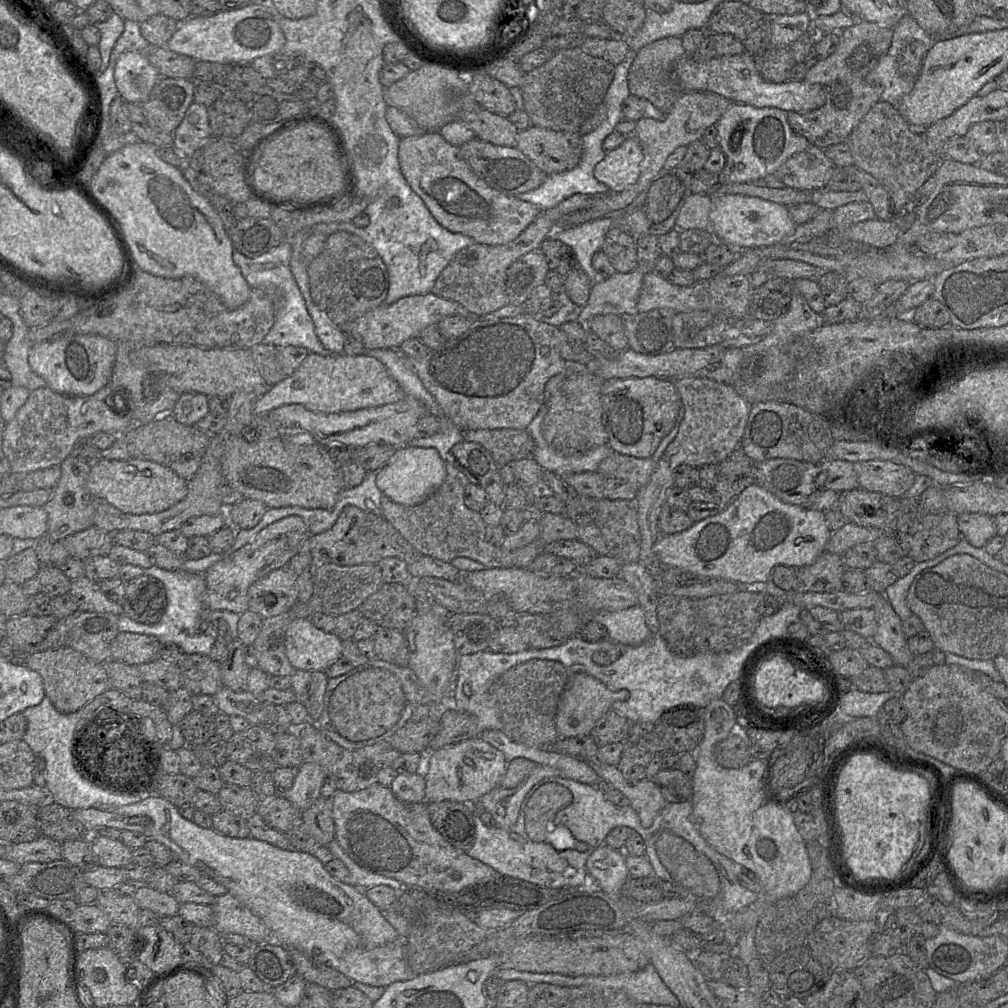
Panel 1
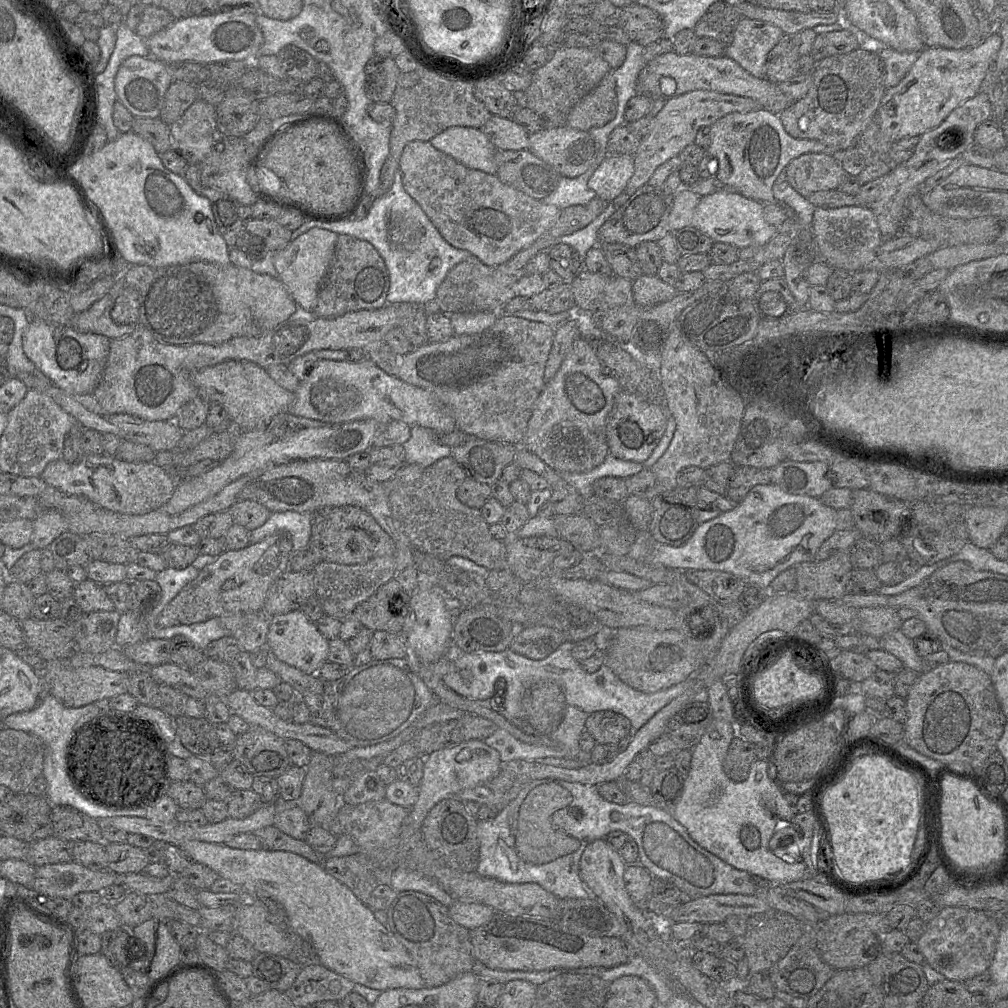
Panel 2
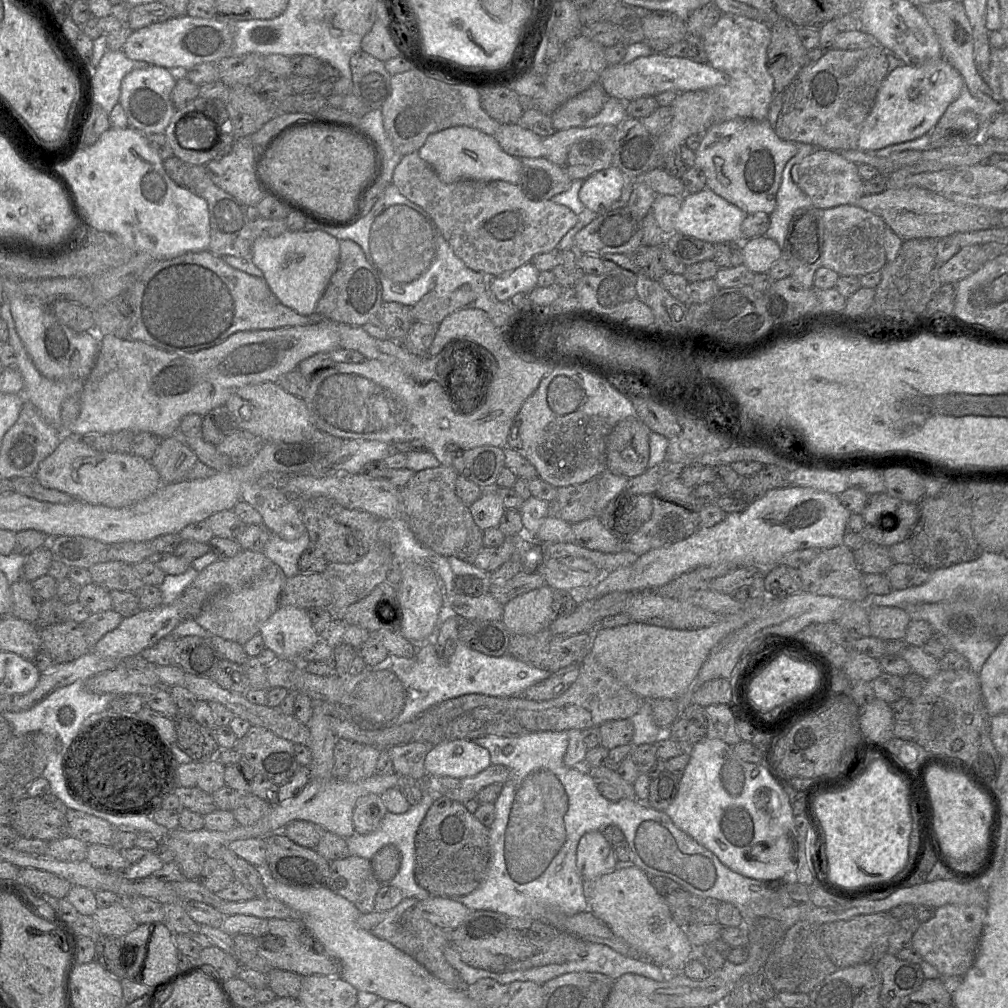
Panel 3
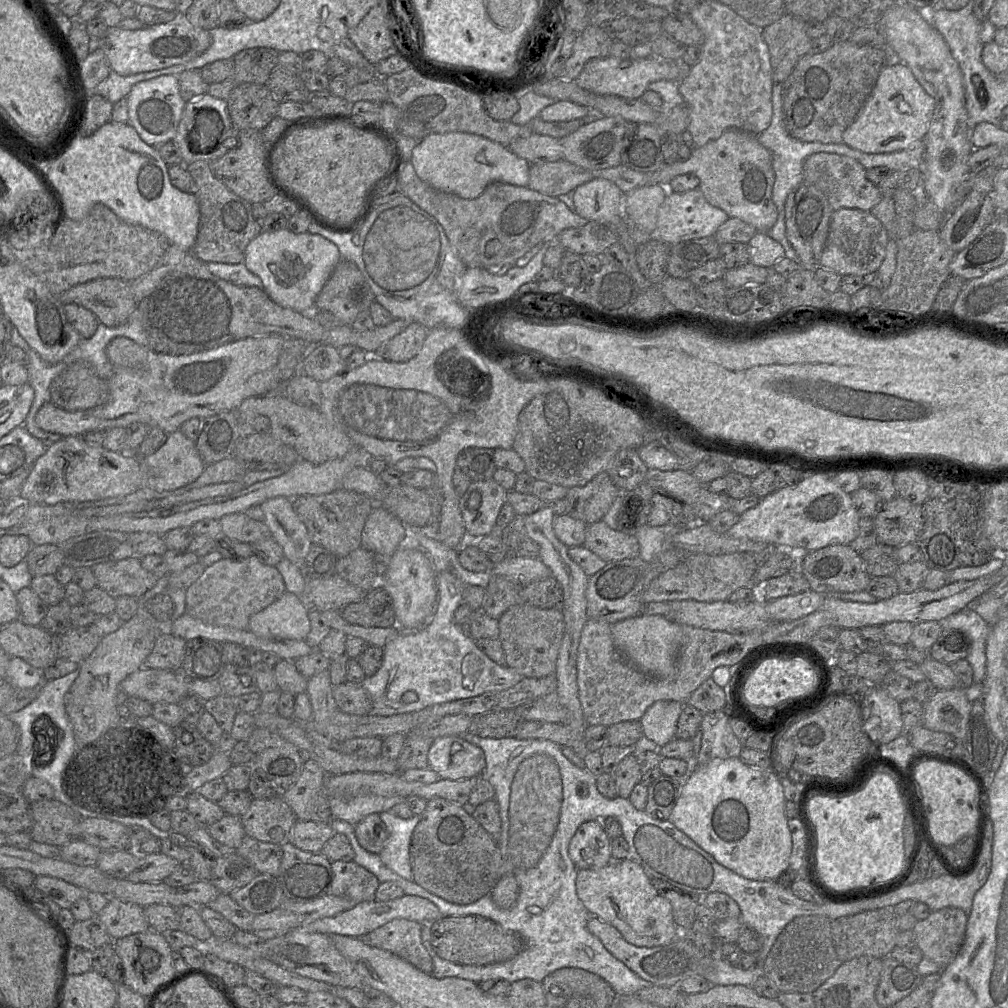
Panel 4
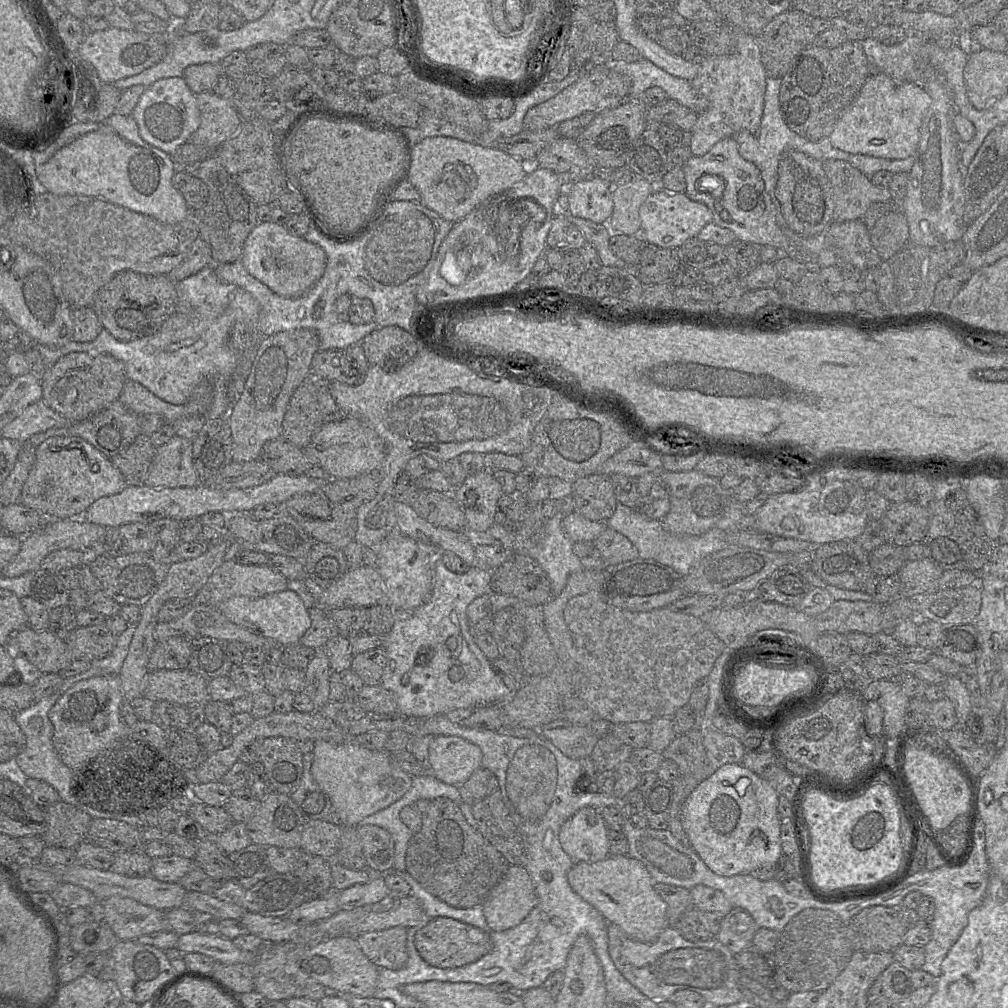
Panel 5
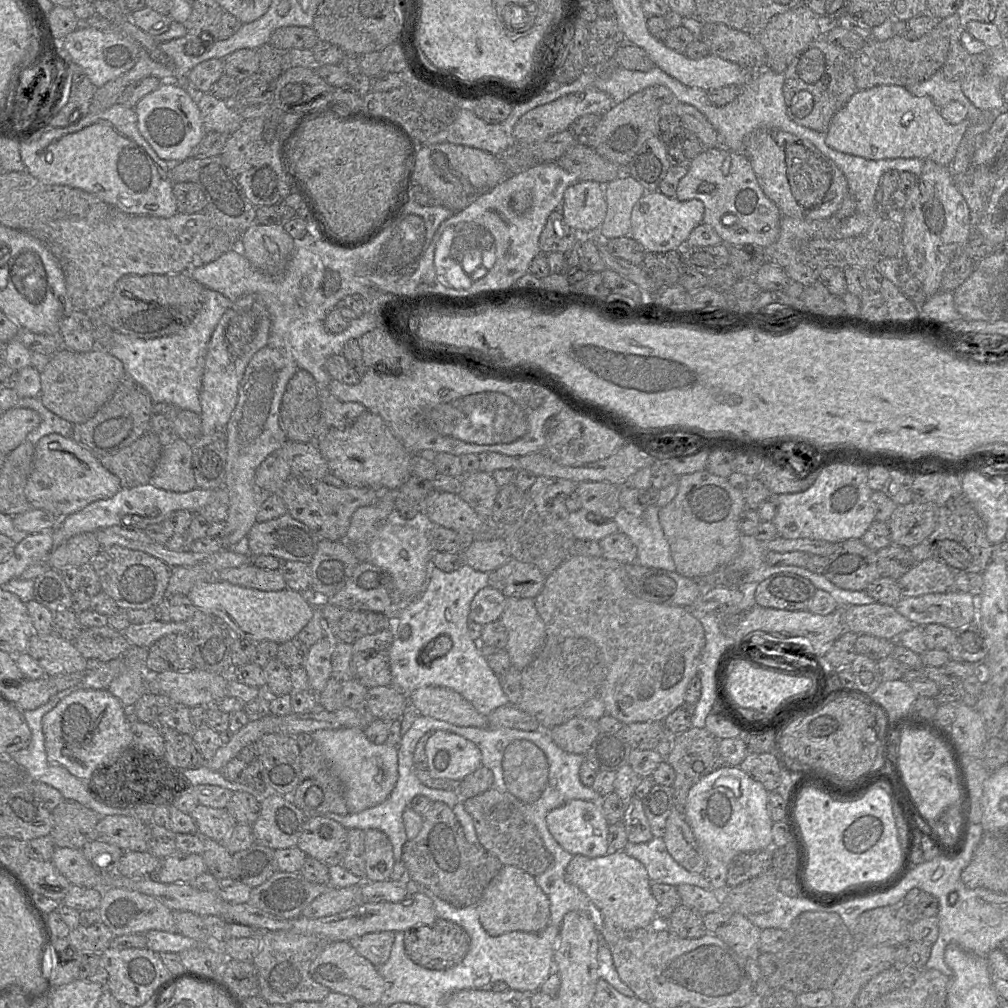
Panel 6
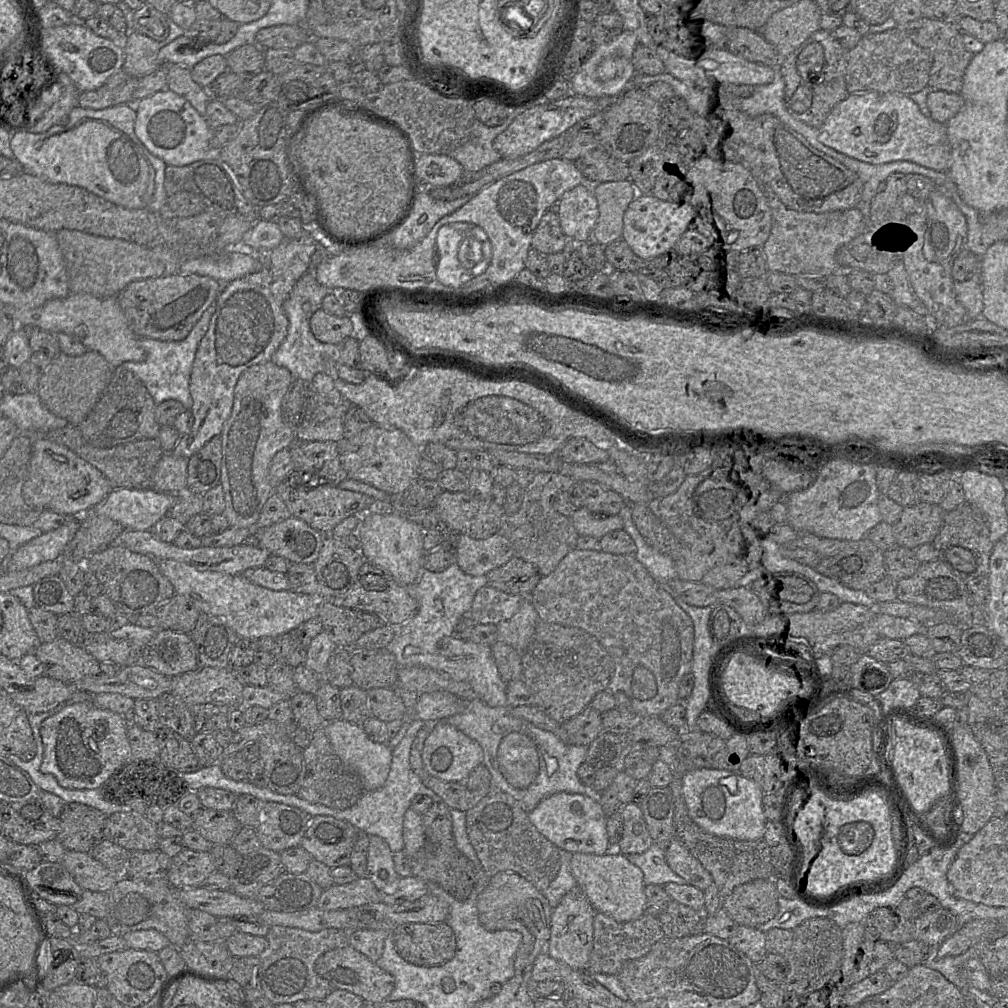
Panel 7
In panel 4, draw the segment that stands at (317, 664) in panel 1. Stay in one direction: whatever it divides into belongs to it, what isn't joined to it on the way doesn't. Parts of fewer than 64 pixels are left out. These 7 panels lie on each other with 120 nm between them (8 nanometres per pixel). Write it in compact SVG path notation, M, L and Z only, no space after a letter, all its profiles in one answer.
M286 591L278 600L250 617L248 630L266 639L305 640L310 632L309 607L301 598Z

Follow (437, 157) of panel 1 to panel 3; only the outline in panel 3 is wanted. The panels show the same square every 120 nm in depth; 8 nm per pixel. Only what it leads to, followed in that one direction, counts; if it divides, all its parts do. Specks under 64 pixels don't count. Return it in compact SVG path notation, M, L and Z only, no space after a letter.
M417 151L401 157L392 184L433 218L455 255L468 268L488 278L508 275L539 254L556 252L560 240L578 221L568 207L551 200L532 200L518 184L475 180L444 183Z

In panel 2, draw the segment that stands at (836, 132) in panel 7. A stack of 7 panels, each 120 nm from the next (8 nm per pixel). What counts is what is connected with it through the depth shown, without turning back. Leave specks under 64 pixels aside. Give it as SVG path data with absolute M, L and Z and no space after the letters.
M992 31L977 45L964 49L925 47L909 72L896 86L885 91L875 120L882 134L893 142L921 136L938 126L957 106L974 97L983 87L987 72L992 69L1002 38Z

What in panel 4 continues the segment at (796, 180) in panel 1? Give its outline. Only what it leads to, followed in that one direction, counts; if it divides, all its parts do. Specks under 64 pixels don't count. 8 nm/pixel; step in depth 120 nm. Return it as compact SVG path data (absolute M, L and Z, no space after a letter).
M827 152L812 154L804 161L802 174L803 182L821 191L834 211L842 208L871 211L884 196L877 185L867 179L866 168L848 156Z

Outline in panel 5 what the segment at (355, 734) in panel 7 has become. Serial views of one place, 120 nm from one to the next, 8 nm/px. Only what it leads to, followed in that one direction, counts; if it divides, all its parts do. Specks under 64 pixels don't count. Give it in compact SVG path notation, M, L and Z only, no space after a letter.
M353 739L345 744L314 741L312 775L328 794L343 826L358 826L366 817L398 801L412 785L413 777L399 769L386 750L370 750Z

